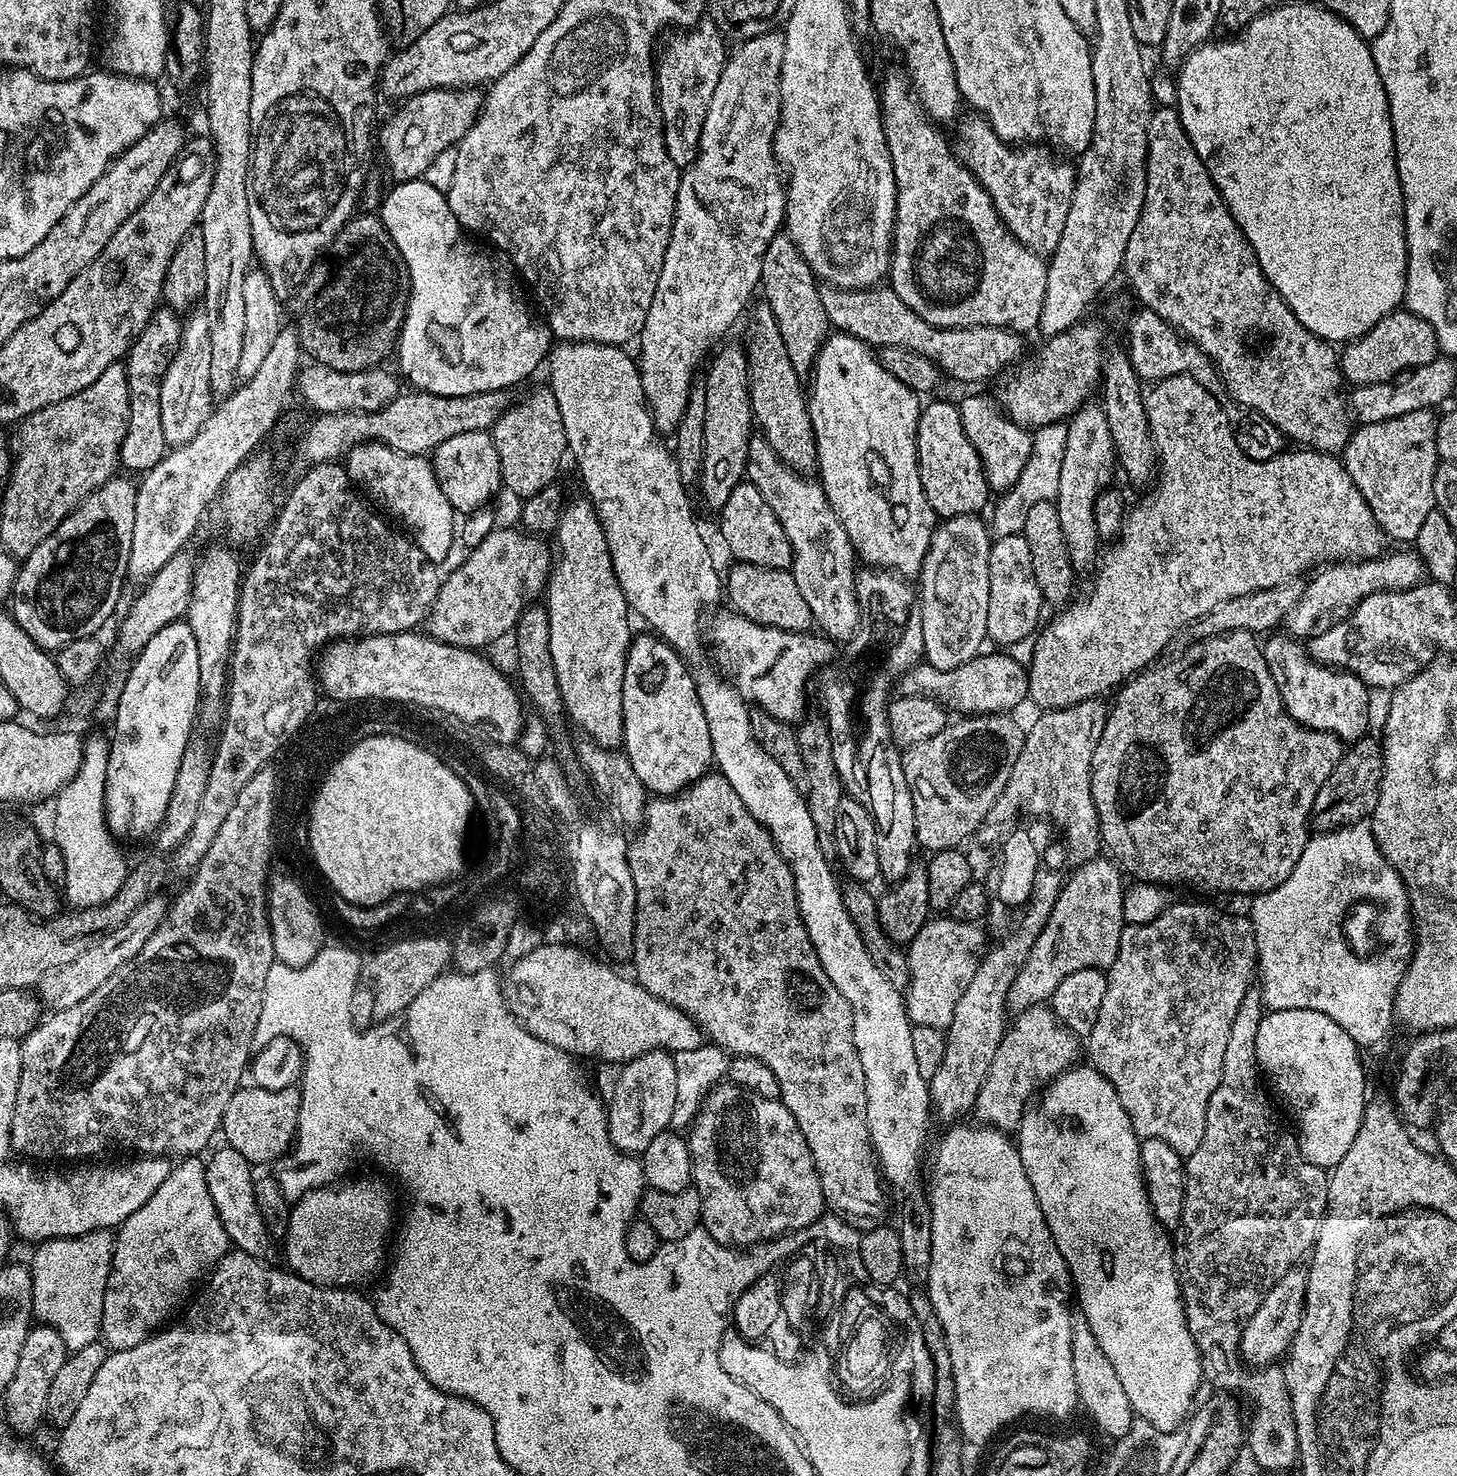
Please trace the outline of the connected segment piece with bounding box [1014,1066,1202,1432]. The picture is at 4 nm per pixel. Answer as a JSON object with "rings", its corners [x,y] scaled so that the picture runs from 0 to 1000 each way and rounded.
{"rings":[[[749,722],[734,724],[732,726],[725,730],[713,741],[710,748],[706,750],[700,758],[700,764],[696,768],[696,774],[701,785],[701,791],[704,792],[704,798],[707,798],[707,804],[710,804],[712,817],[715,817],[715,825],[718,825],[718,831],[721,831],[721,836],[723,839],[729,852],[733,856],[733,862],[736,864],[737,881],[740,884],[741,891],[745,893],[748,901],[751,901],[751,907],[754,907],[754,912],[756,912],[756,915],[759,917],[759,921],[765,925],[767,934],[770,936],[770,940],[773,942],[773,947],[776,947],[778,957],[782,961],[789,963],[789,966],[792,966],[795,969],[806,970],[811,967],[809,965],[815,961],[821,942],[825,940],[824,918],[822,917],[822,912],[819,912],[819,907],[817,907],[817,901],[814,898],[814,890],[810,876],[810,867],[807,862],[806,850],[804,849],[805,838],[796,830],[788,814],[788,807],[785,803],[785,796],[782,789],[783,770],[780,770],[778,763],[776,760],[776,755],[773,755],[773,752],[770,752],[770,747],[767,747],[767,741],[765,741],[765,736],[762,736],[762,733],[759,733],[756,727]]]}

